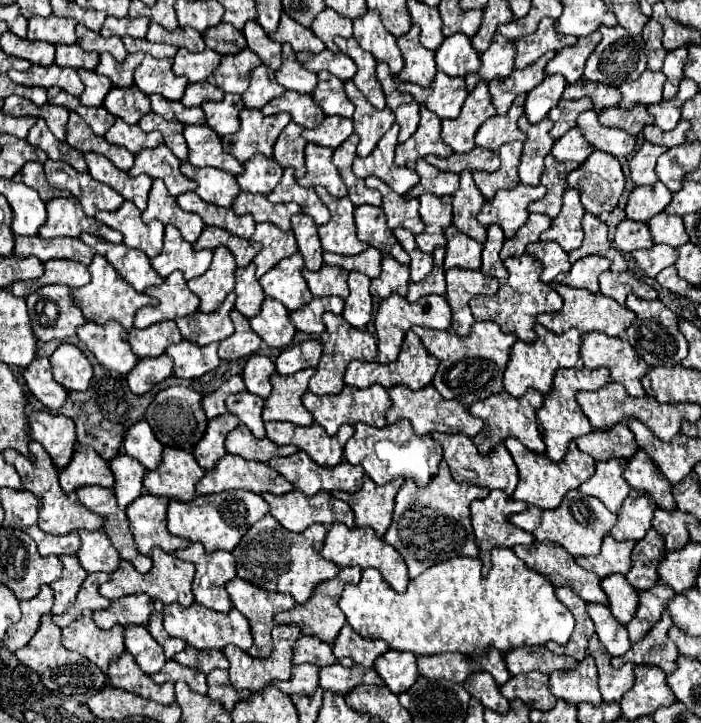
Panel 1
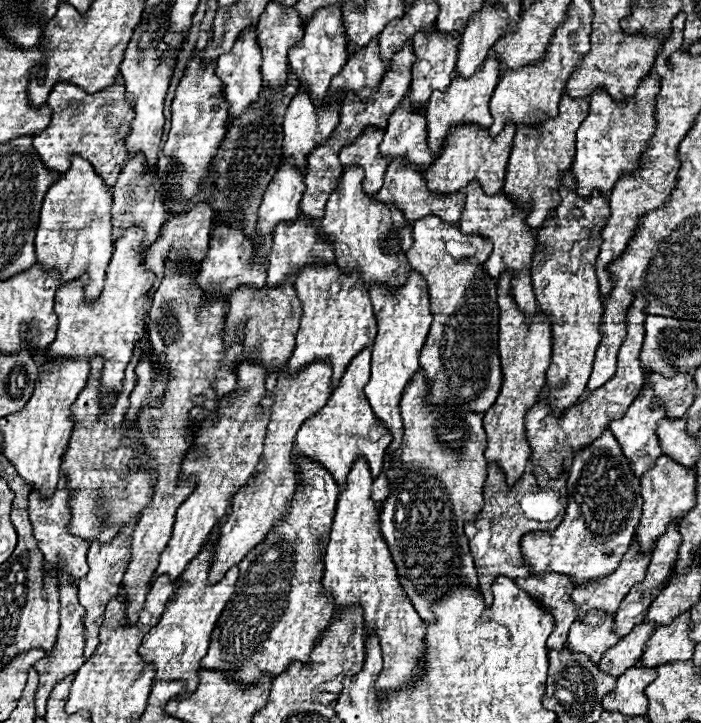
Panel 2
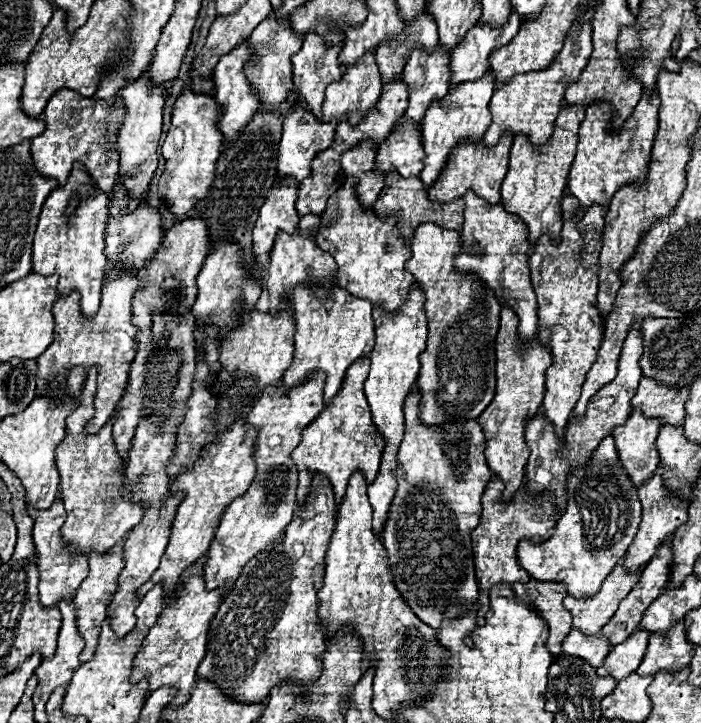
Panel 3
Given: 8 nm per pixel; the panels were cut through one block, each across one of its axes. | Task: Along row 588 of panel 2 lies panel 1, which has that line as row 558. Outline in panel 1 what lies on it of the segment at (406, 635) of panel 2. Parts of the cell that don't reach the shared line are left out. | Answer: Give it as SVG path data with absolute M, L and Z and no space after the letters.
M336 522L330 526L324 546L320 550L322 558L332 560L336 566L360 566L360 568L376 568L382 572L384 580L396 590L396 592L404 592L408 586L408 568L402 560L402 556L396 552L396 548L392 548L390 544L386 544L382 538L378 538L372 528L346 528L342 522Z

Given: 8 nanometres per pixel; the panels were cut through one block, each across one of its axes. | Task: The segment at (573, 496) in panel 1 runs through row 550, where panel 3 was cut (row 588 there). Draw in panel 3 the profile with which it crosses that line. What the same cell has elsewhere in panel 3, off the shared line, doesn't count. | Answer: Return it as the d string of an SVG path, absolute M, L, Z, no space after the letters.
M606 436L598 444L584 466L570 472L566 490L566 512L558 520L554 536L538 544L522 540L518 544L518 562L532 578L564 582L568 594L586 598L600 590L600 584L632 544L638 530L642 504L636 494L638 488L628 480L624 466L620 464L612 436Z

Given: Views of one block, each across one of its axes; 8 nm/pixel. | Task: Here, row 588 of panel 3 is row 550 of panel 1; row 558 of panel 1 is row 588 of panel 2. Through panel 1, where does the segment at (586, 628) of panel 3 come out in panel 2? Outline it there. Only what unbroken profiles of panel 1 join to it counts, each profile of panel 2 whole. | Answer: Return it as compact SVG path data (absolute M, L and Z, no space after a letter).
M634 538L622 564L604 580L592 580L572 592L574 604L578 604L578 620L582 620L590 610L602 610L606 614L616 614L620 600L630 592L630 588L644 580L644 572L650 564L652 550L642 550Z

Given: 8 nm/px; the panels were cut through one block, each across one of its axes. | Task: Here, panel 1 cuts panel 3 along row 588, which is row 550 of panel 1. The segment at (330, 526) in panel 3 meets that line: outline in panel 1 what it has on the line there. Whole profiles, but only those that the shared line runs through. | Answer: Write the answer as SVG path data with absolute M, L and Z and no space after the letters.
M266 514L252 524L252 528L248 528L240 544L232 550L232 556L236 558L236 574L258 588L270 592L288 592L298 604L304 604L312 596L318 582L330 580L338 574L338 566L320 556L324 536L326 528L322 524L312 524L304 532L296 534Z

